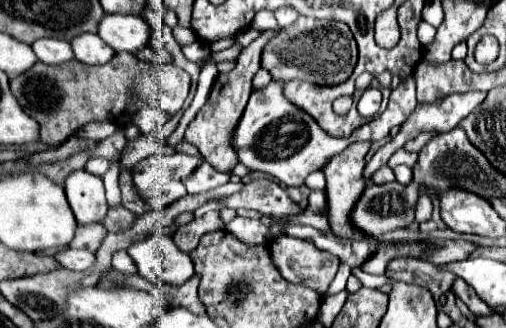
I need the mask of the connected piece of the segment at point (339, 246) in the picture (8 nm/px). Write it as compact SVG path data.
M283 223L281 233L287 237L303 239L303 241L309 239L313 245L321 245L323 251L329 251L331 255L339 257L341 267L329 287L331 295L343 291L351 271L361 267L371 255L375 255L377 247L379 247L377 241L373 241L373 239L341 239L331 229L321 231L321 229L315 229L309 225L299 225L299 223Z

